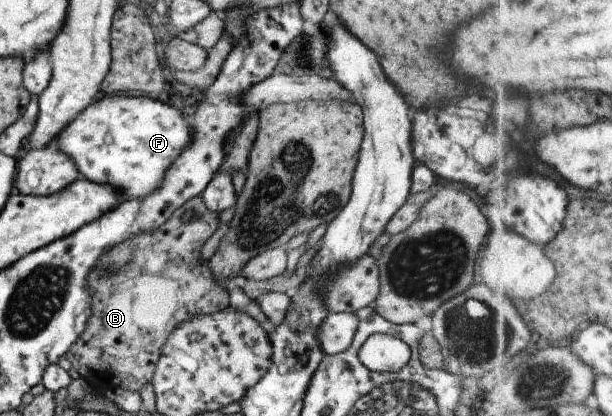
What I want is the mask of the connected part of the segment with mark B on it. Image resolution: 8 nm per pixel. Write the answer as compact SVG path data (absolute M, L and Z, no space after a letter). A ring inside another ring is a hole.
M201 196L193 197L186 201L183 207L178 208L172 213L168 221L160 225L158 229L154 229L154 231L150 231L150 233L140 233L140 235L135 235L132 239L126 239L126 241L118 243L118 245L112 245L112 247L108 249L108 253L104 253L98 260L98 263L94 265L94 269L92 269L88 277L88 283L86 283L86 287L88 287L88 291L90 291L92 296L92 315L90 315L90 319L88 319L84 331L80 333L80 337L78 337L76 343L68 349L64 358L66 366L73 366L74 369L78 371L79 377L83 377L87 382L91 382L91 389L94 392L105 394L106 390L111 391L112 389L128 389L130 391L139 392L146 383L152 381L156 363L160 357L160 349L162 349L162 346L168 340L174 327L178 327L178 325L184 323L186 319L198 317L198 309L202 309L202 307L208 303L208 299L212 299L212 311L214 311L214 313L220 311L220 309L230 307L228 300L229 293L224 284L216 283L216 279L214 279L214 275L212 275L212 269L210 269L209 261L203 260L201 254L202 245L204 245L204 243L208 241L208 238L212 237L218 230L218 227L222 225L218 215L218 213L210 211L210 209L206 207L206 203L204 203L204 199L202 199ZM186 211L196 211L196 217L192 219L191 223L184 223L184 221L182 221L182 215L184 215Z

